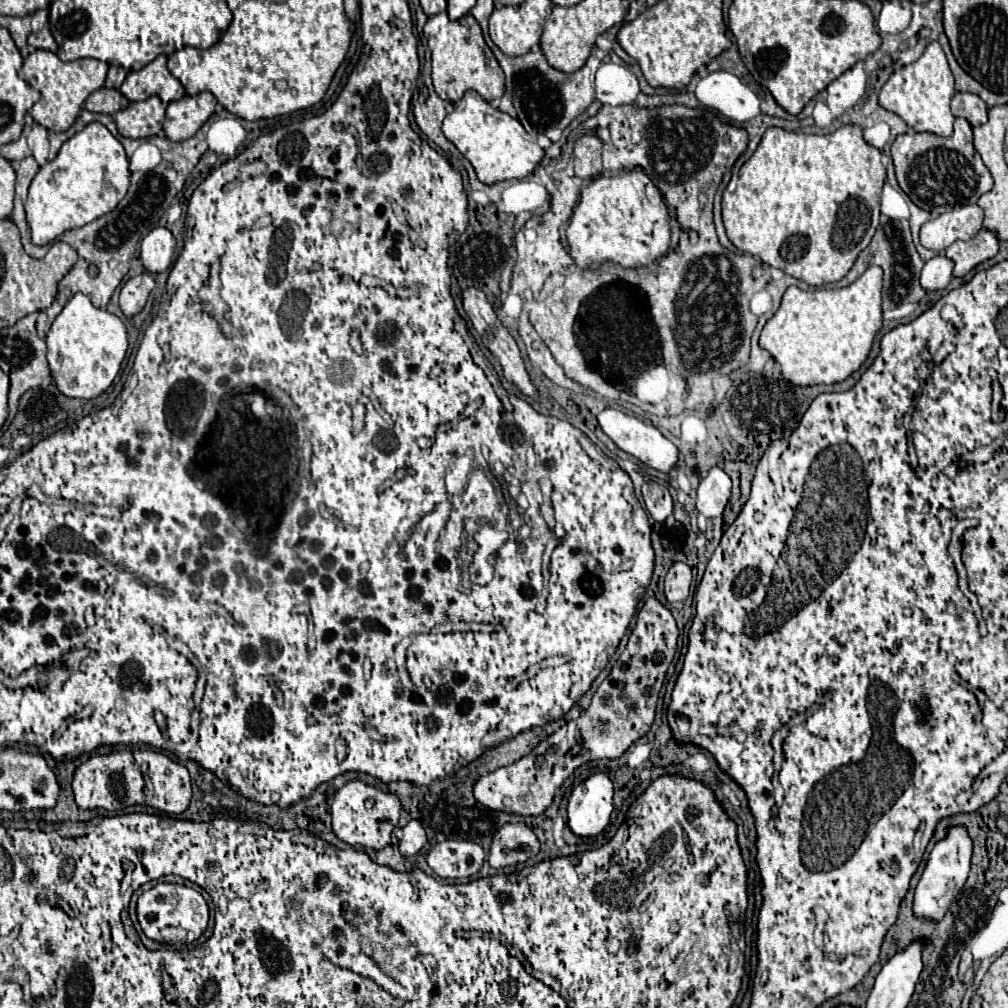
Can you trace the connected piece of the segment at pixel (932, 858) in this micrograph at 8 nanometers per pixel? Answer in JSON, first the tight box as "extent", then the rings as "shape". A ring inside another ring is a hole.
{"extent":[914,825,972,921],"shape":[[[964,825],[950,827],[946,837],[942,841],[938,841],[934,845],[934,849],[930,851],[924,873],[914,891],[914,913],[916,915],[930,917],[934,921],[944,917],[952,899],[962,889],[962,885],[970,873],[970,857],[972,857],[972,839],[968,835],[968,829]]]}

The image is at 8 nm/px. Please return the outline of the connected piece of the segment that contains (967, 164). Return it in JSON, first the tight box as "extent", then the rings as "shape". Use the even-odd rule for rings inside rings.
{"extent":[892,119,994,215],"shape":[[[966,119],[954,121],[954,133],[950,137],[938,139],[934,133],[914,131],[898,135],[892,143],[892,159],[900,189],[916,207],[932,215],[940,215],[962,205],[974,205],[994,187],[990,171],[972,145],[972,127]]]}

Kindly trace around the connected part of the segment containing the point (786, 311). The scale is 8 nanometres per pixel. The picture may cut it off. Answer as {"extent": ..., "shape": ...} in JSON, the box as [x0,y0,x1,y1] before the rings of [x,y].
{"extent":[760,265,882,387],"shape":[[[870,265],[862,277],[844,289],[812,289],[800,291],[798,287],[788,287],[780,309],[768,319],[760,335],[760,347],[766,349],[774,361],[780,365],[782,375],[802,387],[810,385],[834,385],[852,375],[868,357],[874,337],[882,327],[882,309],[880,309],[880,291],[882,291],[882,267]]]}

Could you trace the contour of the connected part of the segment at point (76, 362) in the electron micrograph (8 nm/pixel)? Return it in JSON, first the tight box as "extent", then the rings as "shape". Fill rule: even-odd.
{"extent":[46,293,128,399],"shape":[[[76,293],[54,319],[46,343],[48,363],[58,391],[66,393],[66,397],[94,399],[116,379],[128,349],[128,335],[124,323],[116,315],[94,307],[86,295]]]}

